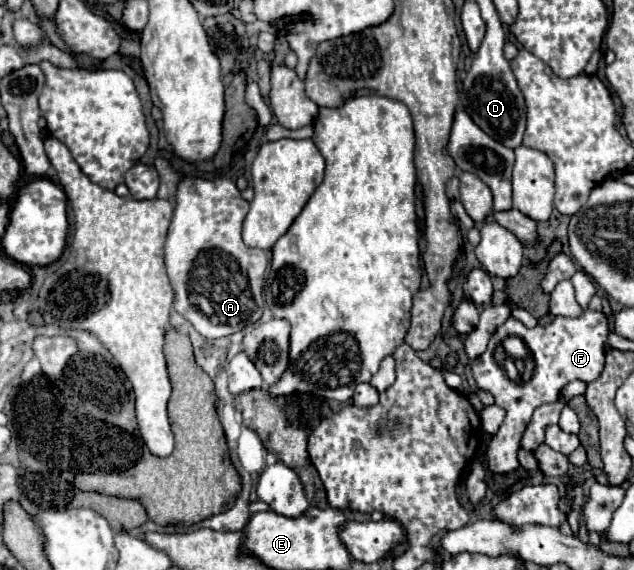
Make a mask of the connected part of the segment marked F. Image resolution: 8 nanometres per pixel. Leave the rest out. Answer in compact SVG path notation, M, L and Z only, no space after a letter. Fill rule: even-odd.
M576 272L572 276L572 284L576 288L576 300L580 300L582 314L576 318L566 318L566 316L556 316L550 324L546 326L536 326L536 328L526 328L522 322L516 318L508 318L506 324L502 324L490 344L488 350L478 356L472 362L472 376L476 380L476 386L480 390L486 390L494 396L496 404L506 410L506 418L500 426L500 430L492 436L492 442L486 452L486 466L494 474L512 474L518 470L518 450L520 450L520 440L526 432L526 426L534 414L534 410L542 404L552 404L560 398L560 392L566 384L572 380L582 380L582 382L592 382L596 380L602 370L604 370L604 344L608 338L608 320L602 312L588 310L588 302L594 296L594 284L584 272ZM508 336L518 336L528 348L528 358L534 360L534 368L530 378L524 382L516 384L508 378L502 366L496 364L494 360L494 350L498 344L502 344Z

